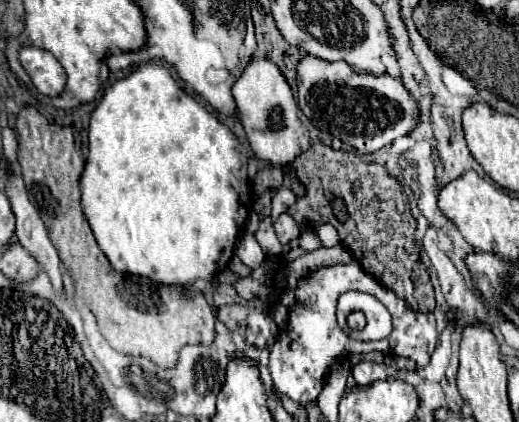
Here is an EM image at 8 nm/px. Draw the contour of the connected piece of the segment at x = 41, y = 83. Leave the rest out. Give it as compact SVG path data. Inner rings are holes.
M24 47L20 51L20 63L28 71L36 89L40 89L40 93L50 97L62 93L66 85L66 73L52 53L46 53L44 49Z

